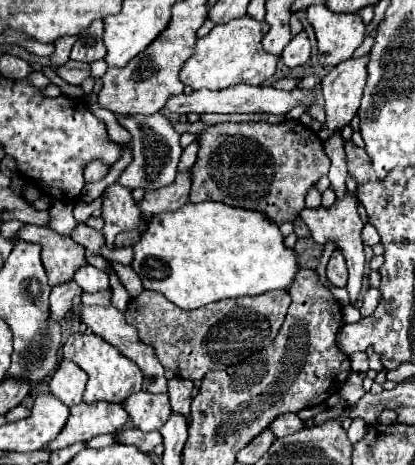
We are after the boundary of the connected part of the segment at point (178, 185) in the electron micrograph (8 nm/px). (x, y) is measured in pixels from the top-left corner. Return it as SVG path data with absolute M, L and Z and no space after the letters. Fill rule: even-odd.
M191 174L177 176L171 186L165 186L155 194L145 194L145 200L139 204L139 208L143 216L161 214L167 210L179 210L183 204L189 202L189 188L191 188Z

